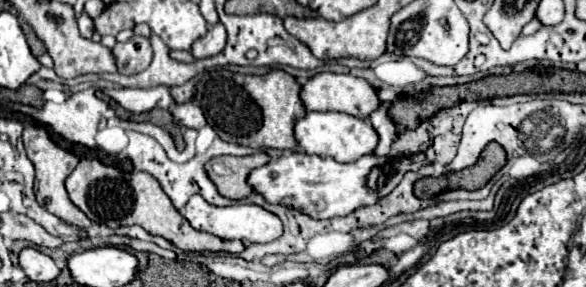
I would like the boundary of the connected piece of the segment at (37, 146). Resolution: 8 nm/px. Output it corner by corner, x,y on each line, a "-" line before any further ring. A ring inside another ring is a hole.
29,126
23,132
23,144
27,150
27,158
33,162
35,166
35,198
39,204
43,204
51,214
55,214
57,218
61,218
67,224
79,226
79,228
87,228
91,226
91,220
69,200
67,190
65,190
65,180
67,176
75,170
75,166
79,164
79,158
63,148
59,148
47,134
45,128
41,126
-
49,198
49,202
45,202

